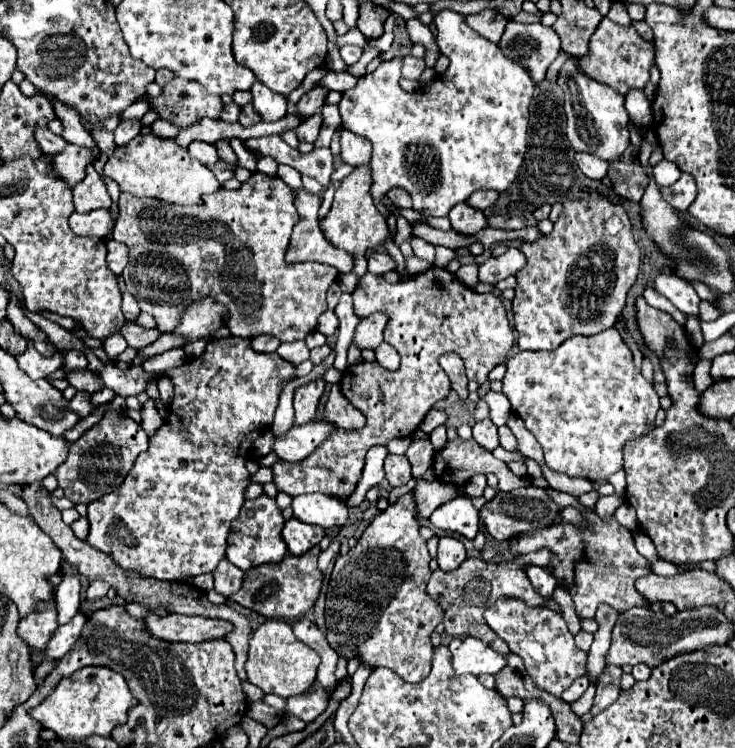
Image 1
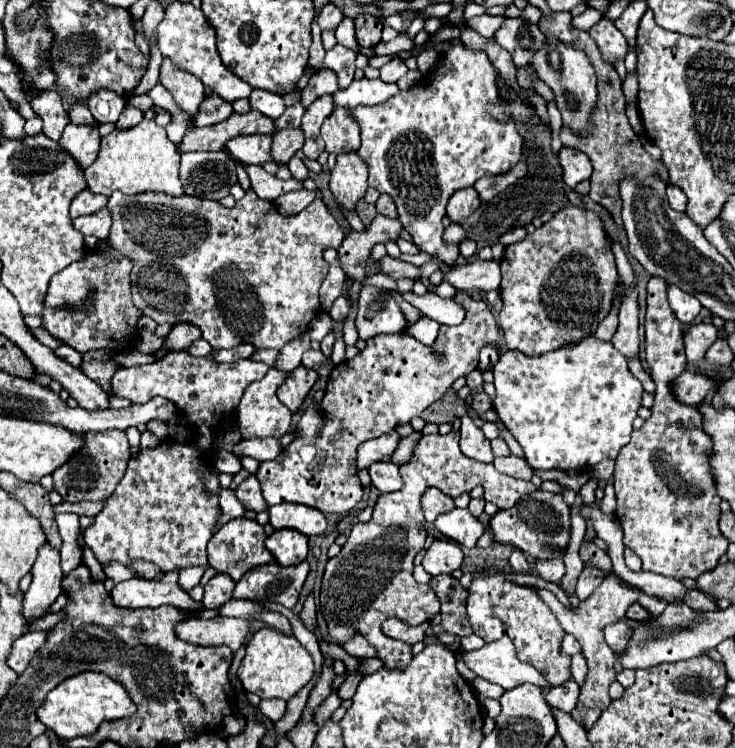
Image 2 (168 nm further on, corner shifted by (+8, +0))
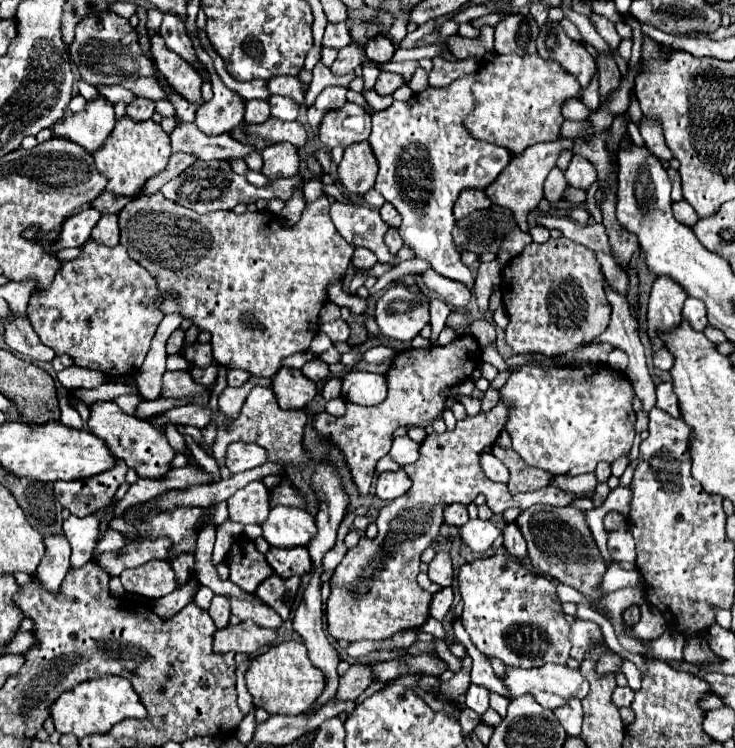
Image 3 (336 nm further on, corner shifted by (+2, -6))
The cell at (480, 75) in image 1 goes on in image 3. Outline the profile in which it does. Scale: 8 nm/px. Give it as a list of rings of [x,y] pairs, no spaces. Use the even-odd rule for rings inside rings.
[[[478,72],[464,74],[450,86],[426,88],[424,100],[420,96],[408,102],[395,100],[386,110],[372,114],[372,134],[368,138],[378,160],[374,188],[402,216],[398,232],[404,244],[414,250],[416,258],[426,260],[432,270],[450,280],[464,282],[468,288],[472,288],[474,276],[460,260],[452,238],[456,224],[452,218],[454,202],[460,190],[484,190],[512,160],[510,150],[474,138],[464,126],[464,118],[476,106],[472,86],[478,78]]]

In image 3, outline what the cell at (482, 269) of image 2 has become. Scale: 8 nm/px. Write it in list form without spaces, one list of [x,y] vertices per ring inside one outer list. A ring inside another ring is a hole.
[[[434,270],[422,272],[422,280],[424,280],[424,284],[426,284],[426,288],[430,292],[438,294],[452,308],[462,310],[468,304],[468,300],[470,300],[470,290],[466,288],[466,284],[462,284],[458,280],[444,278],[438,272],[434,272]]]

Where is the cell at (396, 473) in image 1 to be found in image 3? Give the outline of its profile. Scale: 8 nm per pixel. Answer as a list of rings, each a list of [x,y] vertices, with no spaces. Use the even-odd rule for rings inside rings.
[[[396,470],[396,472],[382,472],[378,476],[378,484],[376,484],[376,496],[382,500],[394,500],[402,494],[406,494],[410,490],[412,482],[406,476],[404,470]]]

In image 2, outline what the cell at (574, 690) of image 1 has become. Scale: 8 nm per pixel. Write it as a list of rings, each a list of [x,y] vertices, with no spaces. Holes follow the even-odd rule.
[[[568,680],[568,682],[548,690],[546,702],[552,710],[562,710],[562,712],[570,714],[578,702],[578,692],[580,692],[580,686],[574,680]]]

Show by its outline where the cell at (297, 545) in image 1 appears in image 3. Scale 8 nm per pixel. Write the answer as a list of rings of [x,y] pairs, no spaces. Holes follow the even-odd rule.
[[[304,546],[296,548],[270,548],[266,554],[268,564],[274,568],[274,572],[282,578],[290,576],[304,576],[312,572],[312,560]]]

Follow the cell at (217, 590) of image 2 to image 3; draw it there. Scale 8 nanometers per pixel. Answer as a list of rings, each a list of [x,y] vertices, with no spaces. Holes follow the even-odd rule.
[[[216,594],[216,596],[212,598],[212,604],[210,604],[210,610],[208,610],[208,612],[210,612],[210,616],[214,618],[214,624],[216,624],[218,628],[228,626],[228,618],[230,618],[230,598]]]

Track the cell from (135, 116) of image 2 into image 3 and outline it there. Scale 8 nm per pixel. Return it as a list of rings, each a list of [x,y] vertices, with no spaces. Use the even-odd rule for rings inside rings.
[[[136,98],[136,102],[126,106],[126,114],[132,120],[150,120],[154,114],[154,102],[146,98]]]

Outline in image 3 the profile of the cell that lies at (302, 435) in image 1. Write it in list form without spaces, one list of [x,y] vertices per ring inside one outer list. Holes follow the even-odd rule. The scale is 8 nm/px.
[[[232,442],[226,452],[226,468],[236,474],[244,470],[252,470],[268,462],[268,452],[258,444],[246,442]]]

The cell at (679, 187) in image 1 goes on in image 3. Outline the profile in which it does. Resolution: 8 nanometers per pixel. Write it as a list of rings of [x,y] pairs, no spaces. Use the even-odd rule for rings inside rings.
[[[680,200],[680,202],[674,202],[672,204],[672,210],[674,210],[674,218],[682,224],[688,224],[688,226],[694,226],[698,222],[698,216],[694,212],[694,208],[686,202],[686,200]]]

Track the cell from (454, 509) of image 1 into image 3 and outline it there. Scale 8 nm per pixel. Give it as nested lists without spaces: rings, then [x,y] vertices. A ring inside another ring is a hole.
[[[480,518],[468,520],[460,526],[460,538],[472,552],[486,552],[498,536],[500,530],[492,522],[484,522]]]

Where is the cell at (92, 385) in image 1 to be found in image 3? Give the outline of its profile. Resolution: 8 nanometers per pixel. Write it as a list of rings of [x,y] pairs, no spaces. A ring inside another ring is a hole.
[[[94,402],[94,404],[90,404],[88,430],[92,434],[96,434],[98,438],[102,438],[106,442],[106,446],[110,448],[110,452],[116,458],[122,458],[142,478],[160,478],[160,476],[164,476],[170,468],[172,458],[174,458],[174,450],[170,448],[166,436],[162,436],[146,420],[124,414],[114,402]]]

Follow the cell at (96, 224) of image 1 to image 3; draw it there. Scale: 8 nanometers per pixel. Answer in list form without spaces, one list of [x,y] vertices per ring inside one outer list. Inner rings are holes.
[[[104,214],[98,224],[92,230],[92,240],[104,246],[116,246],[118,244],[118,216],[116,214]]]

